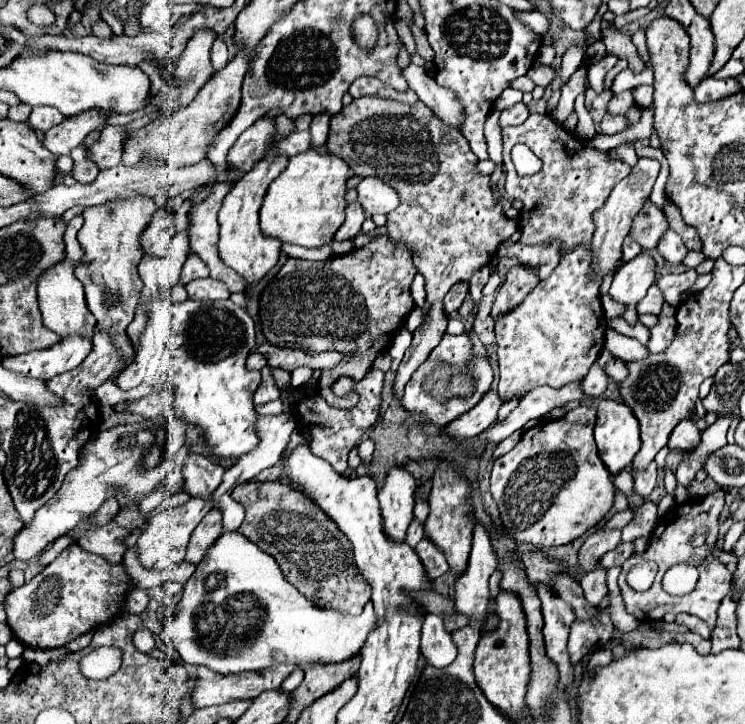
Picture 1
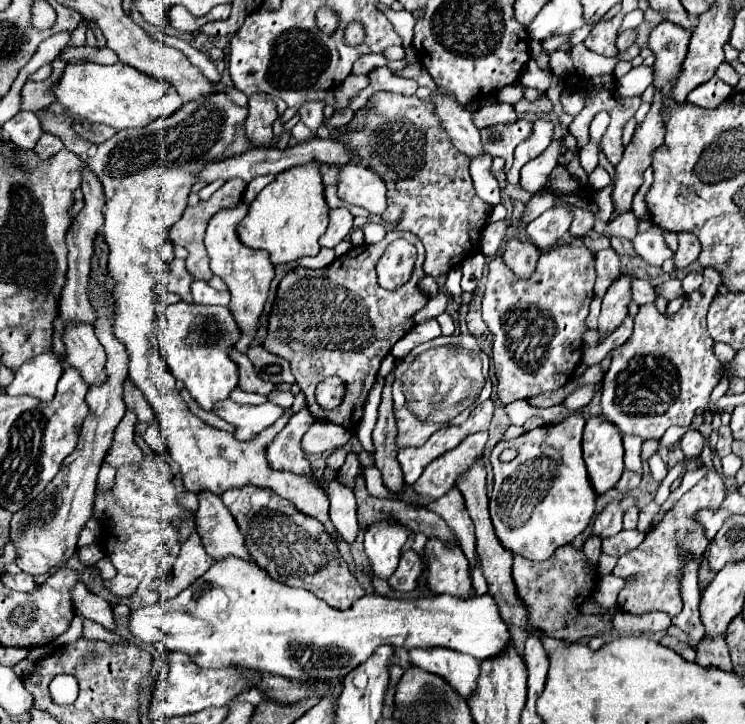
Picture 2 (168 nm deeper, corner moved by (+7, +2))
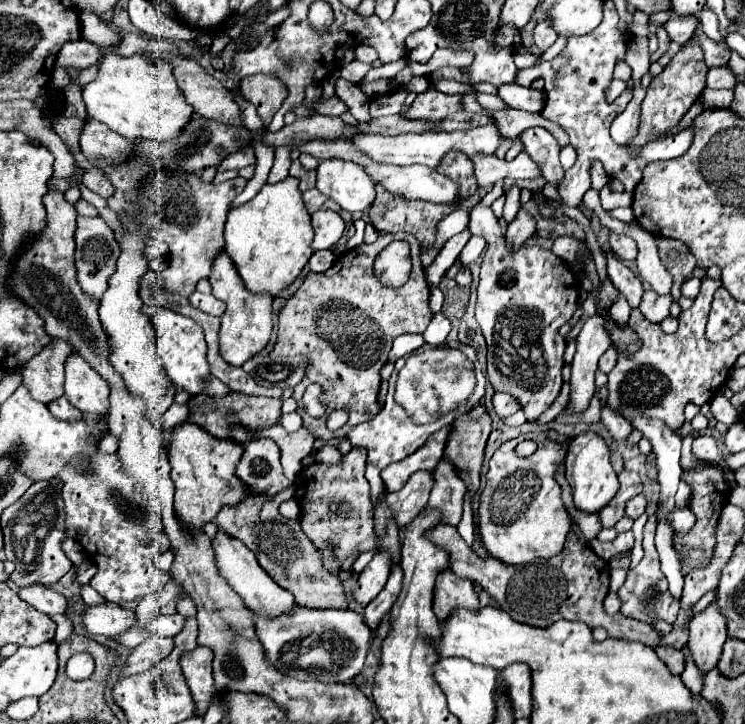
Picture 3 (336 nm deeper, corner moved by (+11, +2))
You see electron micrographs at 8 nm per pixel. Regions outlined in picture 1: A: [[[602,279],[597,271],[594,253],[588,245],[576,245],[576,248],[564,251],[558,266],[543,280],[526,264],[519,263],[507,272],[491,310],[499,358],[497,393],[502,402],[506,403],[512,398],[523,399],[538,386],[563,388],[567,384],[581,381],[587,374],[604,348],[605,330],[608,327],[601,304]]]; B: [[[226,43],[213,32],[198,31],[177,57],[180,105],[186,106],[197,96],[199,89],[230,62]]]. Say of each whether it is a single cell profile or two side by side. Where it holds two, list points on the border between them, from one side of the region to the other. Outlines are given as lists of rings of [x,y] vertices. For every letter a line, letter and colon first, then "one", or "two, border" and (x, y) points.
A: two, border (540, 280), (520, 302), (494, 319)
B: two, border (217, 36), (212, 42), (209, 51), (210, 61), (217, 71)

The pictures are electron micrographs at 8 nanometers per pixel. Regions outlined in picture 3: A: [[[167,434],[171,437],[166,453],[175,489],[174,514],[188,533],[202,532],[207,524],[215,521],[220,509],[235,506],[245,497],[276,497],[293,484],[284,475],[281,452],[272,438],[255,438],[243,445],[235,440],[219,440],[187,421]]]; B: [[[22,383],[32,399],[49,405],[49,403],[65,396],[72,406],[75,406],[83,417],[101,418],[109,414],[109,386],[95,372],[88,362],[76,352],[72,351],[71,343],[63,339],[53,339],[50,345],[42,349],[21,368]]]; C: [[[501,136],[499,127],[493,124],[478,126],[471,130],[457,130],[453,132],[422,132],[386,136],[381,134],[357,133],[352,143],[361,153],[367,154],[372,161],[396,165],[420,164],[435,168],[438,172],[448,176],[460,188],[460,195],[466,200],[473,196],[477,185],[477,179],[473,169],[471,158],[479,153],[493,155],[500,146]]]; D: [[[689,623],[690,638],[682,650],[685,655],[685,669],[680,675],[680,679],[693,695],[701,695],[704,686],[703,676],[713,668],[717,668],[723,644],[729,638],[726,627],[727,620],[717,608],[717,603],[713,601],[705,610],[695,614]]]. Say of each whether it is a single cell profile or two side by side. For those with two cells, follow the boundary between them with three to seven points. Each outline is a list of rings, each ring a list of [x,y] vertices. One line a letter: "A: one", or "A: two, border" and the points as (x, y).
A: two, border (245, 445), (234, 471), (235, 475), (246, 487), (245, 496)
B: two, border (73, 351), (64, 362), (63, 394)
C: two, border (470, 159), (462, 152), (450, 150), (443, 157), (437, 168)
D: two, border (687, 645), (686, 647), (689, 650), (691, 659), (702, 677)

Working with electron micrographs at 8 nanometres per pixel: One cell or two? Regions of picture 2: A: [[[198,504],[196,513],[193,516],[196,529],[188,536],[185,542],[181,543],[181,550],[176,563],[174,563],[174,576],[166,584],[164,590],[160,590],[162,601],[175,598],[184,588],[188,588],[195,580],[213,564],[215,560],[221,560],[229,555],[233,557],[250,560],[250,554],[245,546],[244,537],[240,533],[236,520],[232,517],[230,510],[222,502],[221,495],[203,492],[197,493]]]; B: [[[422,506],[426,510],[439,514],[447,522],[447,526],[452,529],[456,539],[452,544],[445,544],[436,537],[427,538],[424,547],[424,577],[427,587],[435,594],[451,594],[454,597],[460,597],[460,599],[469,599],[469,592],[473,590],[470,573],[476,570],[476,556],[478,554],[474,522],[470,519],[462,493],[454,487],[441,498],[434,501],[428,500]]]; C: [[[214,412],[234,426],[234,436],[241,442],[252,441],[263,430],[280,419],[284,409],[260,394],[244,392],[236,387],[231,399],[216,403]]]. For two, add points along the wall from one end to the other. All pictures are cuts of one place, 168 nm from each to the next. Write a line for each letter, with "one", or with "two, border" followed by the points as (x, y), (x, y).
A: two, border (197, 531), (204, 546), (212, 561)
B: two, border (456, 540), (459, 548), (465, 555), (470, 572)
C: two, border (230, 399), (243, 404), (258, 404), (267, 401)

